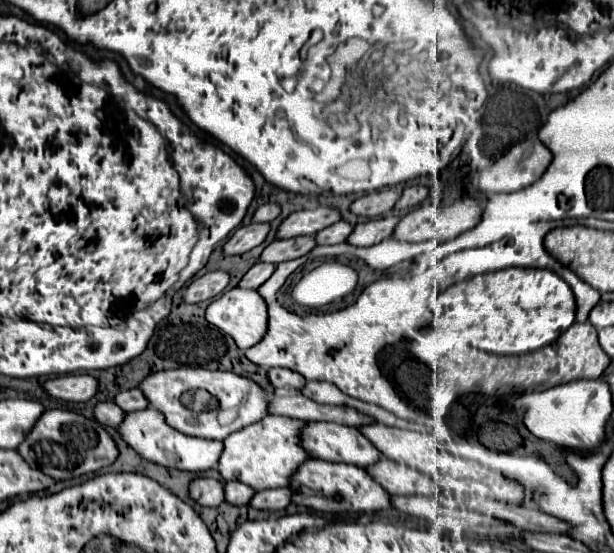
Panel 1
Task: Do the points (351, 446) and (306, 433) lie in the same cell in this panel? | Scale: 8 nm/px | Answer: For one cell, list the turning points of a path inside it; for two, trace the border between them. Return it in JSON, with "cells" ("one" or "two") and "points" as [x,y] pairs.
{"cells":"one","points":[[329,439]]}

